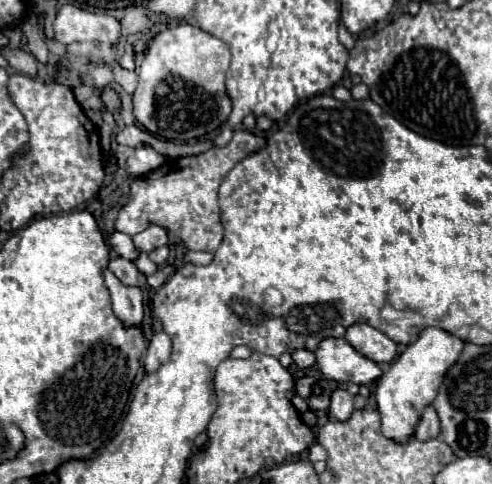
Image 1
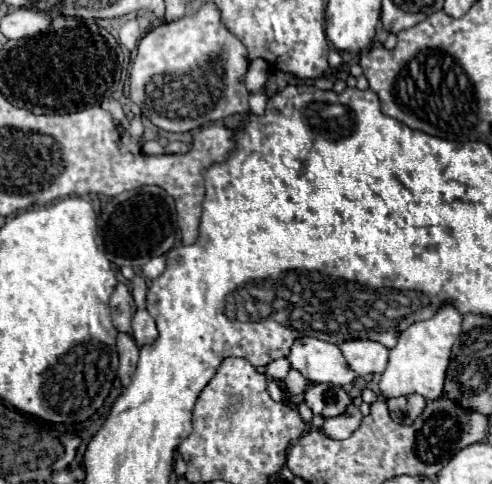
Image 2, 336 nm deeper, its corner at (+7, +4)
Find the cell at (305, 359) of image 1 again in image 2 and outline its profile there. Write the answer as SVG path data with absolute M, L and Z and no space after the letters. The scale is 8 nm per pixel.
M290 368L284 384L286 384L286 390L290 394L302 394L306 390L306 378L298 370L294 370L294 368Z

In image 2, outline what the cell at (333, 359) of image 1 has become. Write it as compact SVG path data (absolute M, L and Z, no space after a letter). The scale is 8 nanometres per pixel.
M300 338L294 342L290 356L292 368L300 370L310 382L326 382L326 384L350 384L356 378L356 372L346 364L340 348L330 342L322 342L316 338Z

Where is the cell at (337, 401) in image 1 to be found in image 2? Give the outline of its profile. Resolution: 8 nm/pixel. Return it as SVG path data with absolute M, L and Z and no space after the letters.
M350 404L344 414L334 416L334 418L326 418L322 430L326 436L330 436L334 440L344 440L360 426L360 420L362 420L362 414L360 414L358 406Z

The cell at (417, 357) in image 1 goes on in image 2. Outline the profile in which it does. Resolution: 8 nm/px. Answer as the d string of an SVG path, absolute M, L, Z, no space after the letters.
M446 304L440 308L434 318L424 322L410 324L398 338L398 344L390 350L388 366L380 376L378 388L384 398L400 398L410 394L422 394L426 400L436 400L442 396L444 376L450 362L450 350L460 336L462 314Z

